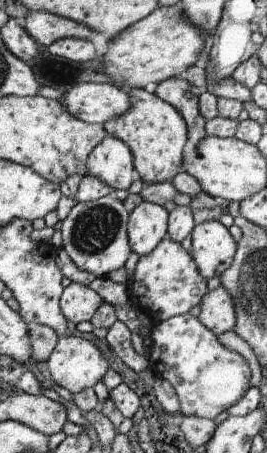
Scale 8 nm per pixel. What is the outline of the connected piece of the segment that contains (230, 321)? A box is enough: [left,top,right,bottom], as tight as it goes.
[198,285,237,336]

